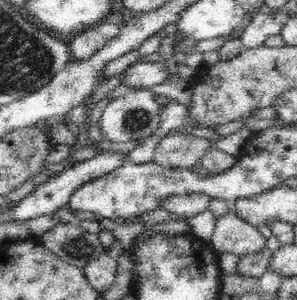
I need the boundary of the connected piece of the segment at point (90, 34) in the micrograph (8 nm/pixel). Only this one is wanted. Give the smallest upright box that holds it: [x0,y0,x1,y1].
[69,18,121,61]

